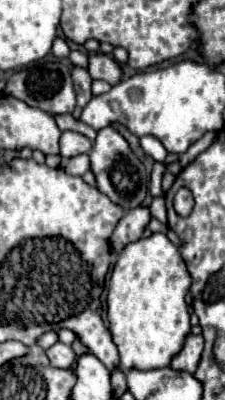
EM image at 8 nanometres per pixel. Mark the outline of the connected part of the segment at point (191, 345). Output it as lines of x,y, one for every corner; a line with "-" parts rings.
188,335
184,349
172,359
170,367
178,369
178,371
188,371
194,373
198,363
200,363
200,355
204,349
204,337
202,335

